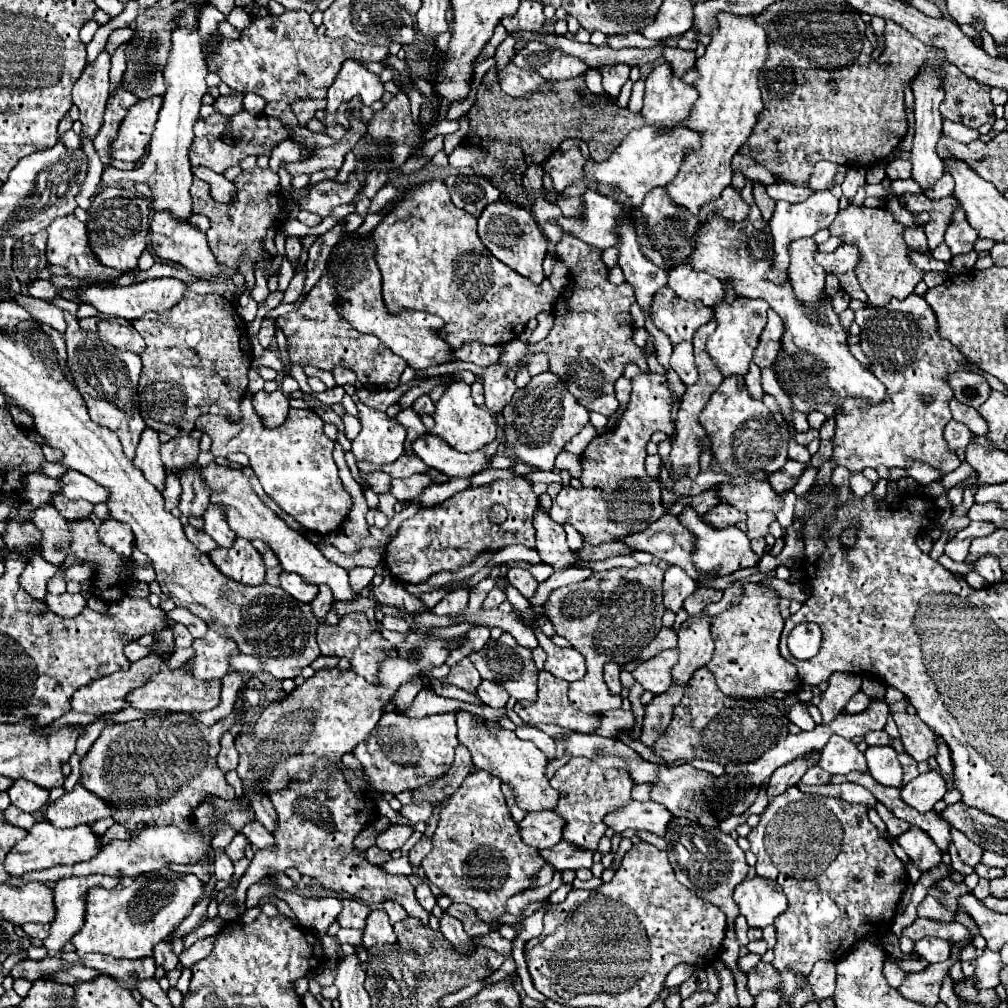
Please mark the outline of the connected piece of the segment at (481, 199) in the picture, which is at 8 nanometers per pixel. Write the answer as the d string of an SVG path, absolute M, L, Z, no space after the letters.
M448 176L446 186L452 202L476 218L488 204L500 198L500 190L480 176Z

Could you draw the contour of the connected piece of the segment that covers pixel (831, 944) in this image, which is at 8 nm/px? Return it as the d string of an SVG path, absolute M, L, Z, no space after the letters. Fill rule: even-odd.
M792 786L788 788L782 796L776 796L772 800L772 804L768 804L768 808L764 810L764 814L760 816L760 824L756 828L752 828L752 832L748 834L748 840L750 840L750 850L756 854L758 862L756 862L756 872L758 876L762 878L770 878L774 882L778 882L782 888L784 888L784 894L788 898L788 908L786 908L786 914L778 916L774 920L774 926L776 926L776 932L778 932L778 942L774 946L774 968L780 972L782 976L782 984L784 984L784 992L790 996L794 994L794 990L798 988L798 980L796 980L796 972L802 972L802 974L810 974L814 962L820 958L820 960L840 960L844 952L848 952L860 938L866 938L866 936L878 936L880 938L888 932L890 924L892 924L892 918L896 914L896 906L900 902L900 896L902 892L906 890L908 886L908 874L904 870L904 864L902 860L892 852L892 846L882 838L882 834L878 832L878 828L868 820L868 808L864 804L848 804L844 802L842 798L822 798L822 796L816 796L816 794L804 794L798 790L798 786Z

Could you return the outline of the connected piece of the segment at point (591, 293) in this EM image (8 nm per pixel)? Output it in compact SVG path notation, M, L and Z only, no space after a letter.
M564 234L562 242L554 246L554 254L568 266L568 270L572 274L570 284L564 288L566 292L562 292L558 296L562 300L558 300L556 306L554 306L554 318L556 318L554 328L542 342L528 347L524 360L520 362L518 368L508 371L508 377L514 380L516 372L522 366L527 366L533 354L544 353L550 360L550 368L548 370L552 370L552 374L556 374L556 376L560 376L560 380L564 380L564 384L568 386L572 396L576 396L580 400L580 404L584 404L588 408L588 412L596 410L596 412L600 412L604 416L612 416L618 410L618 402L616 402L616 394L614 394L614 382L616 382L616 378L622 376L624 364L634 362L638 366L648 366L646 360L650 356L654 356L654 344L652 344L652 340L648 340L648 344L644 348L638 348L634 344L634 340L632 340L632 326L626 320L632 320L628 308L636 302L636 296L634 296L632 286L628 282L624 282L624 284L610 284L610 282L606 282L608 268L600 262L600 254L602 254L600 248L588 246L586 242L580 242L574 236Z

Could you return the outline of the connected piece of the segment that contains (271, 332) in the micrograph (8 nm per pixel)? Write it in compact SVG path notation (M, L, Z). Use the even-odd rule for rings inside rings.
M302 294L293 304L280 304L262 319L261 329L257 334L257 338L264 349L269 349L268 347L272 345L275 337L275 322L278 316L297 309L305 297L306 295Z

